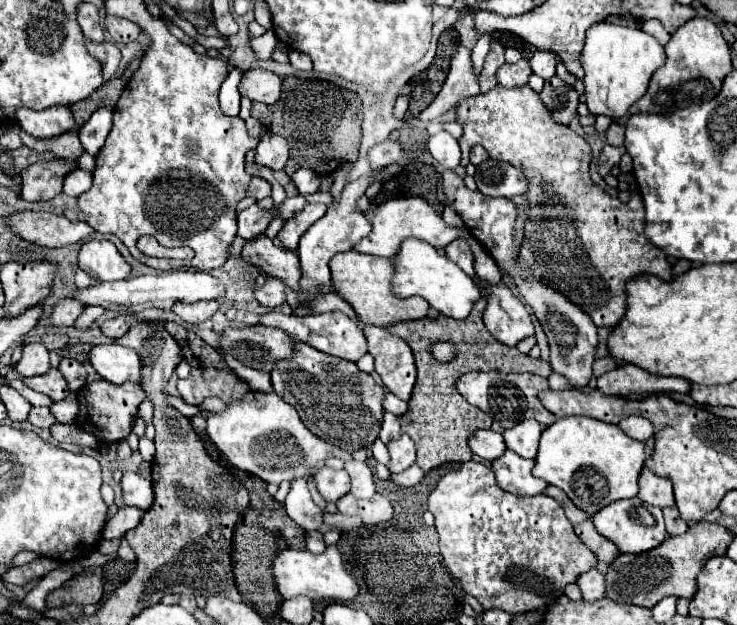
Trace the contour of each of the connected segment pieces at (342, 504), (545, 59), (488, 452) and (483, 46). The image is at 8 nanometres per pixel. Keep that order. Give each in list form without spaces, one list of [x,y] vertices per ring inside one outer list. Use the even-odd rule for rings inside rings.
[[[346,494],[344,498],[340,498],[340,502],[336,502],[336,506],[346,516],[356,516],[358,514],[358,502],[352,494]]]
[[[536,50],[532,60],[530,60],[532,72],[542,76],[544,80],[556,72],[556,64],[558,64],[558,56],[552,50]]]
[[[476,430],[468,444],[470,444],[472,452],[484,460],[496,460],[506,450],[502,434],[494,432],[494,430]]]
[[[482,34],[482,38],[476,42],[476,46],[472,48],[472,54],[474,54],[474,64],[476,64],[476,72],[482,70],[482,64],[484,64],[484,58],[490,50],[490,34]]]

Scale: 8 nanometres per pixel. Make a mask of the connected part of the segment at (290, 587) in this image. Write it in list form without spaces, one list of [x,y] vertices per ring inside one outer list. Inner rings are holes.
[[[328,546],[322,554],[312,554],[308,550],[284,550],[274,560],[274,580],[278,586],[278,592],[282,598],[294,598],[294,596],[308,596],[312,600],[334,600],[334,602],[348,602],[358,594],[356,580],[344,570],[342,566],[342,554],[336,546]]]

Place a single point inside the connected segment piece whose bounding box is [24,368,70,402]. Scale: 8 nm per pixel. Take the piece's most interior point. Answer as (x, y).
(52, 384)

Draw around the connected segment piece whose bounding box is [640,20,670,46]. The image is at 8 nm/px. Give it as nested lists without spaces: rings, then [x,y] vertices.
[[[644,20],[642,24],[640,24],[640,28],[644,30],[644,32],[650,32],[654,38],[658,38],[660,40],[660,44],[668,44],[668,40],[670,40],[670,34],[666,32],[666,28],[662,26],[662,22],[660,20]]]

